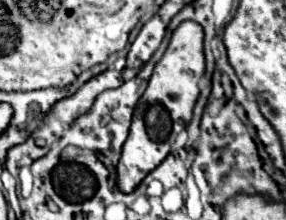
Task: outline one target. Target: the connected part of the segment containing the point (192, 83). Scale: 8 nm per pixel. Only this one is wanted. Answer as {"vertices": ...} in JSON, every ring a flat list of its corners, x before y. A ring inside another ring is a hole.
{"vertices":[[184,21,172,33,170,45,158,61,148,87,136,105,130,135,122,147,122,157,118,163,118,189,122,193,132,193,140,181,168,157,176,135,190,123,194,103,200,95,198,81,206,69,202,41,204,31,194,21]]}

